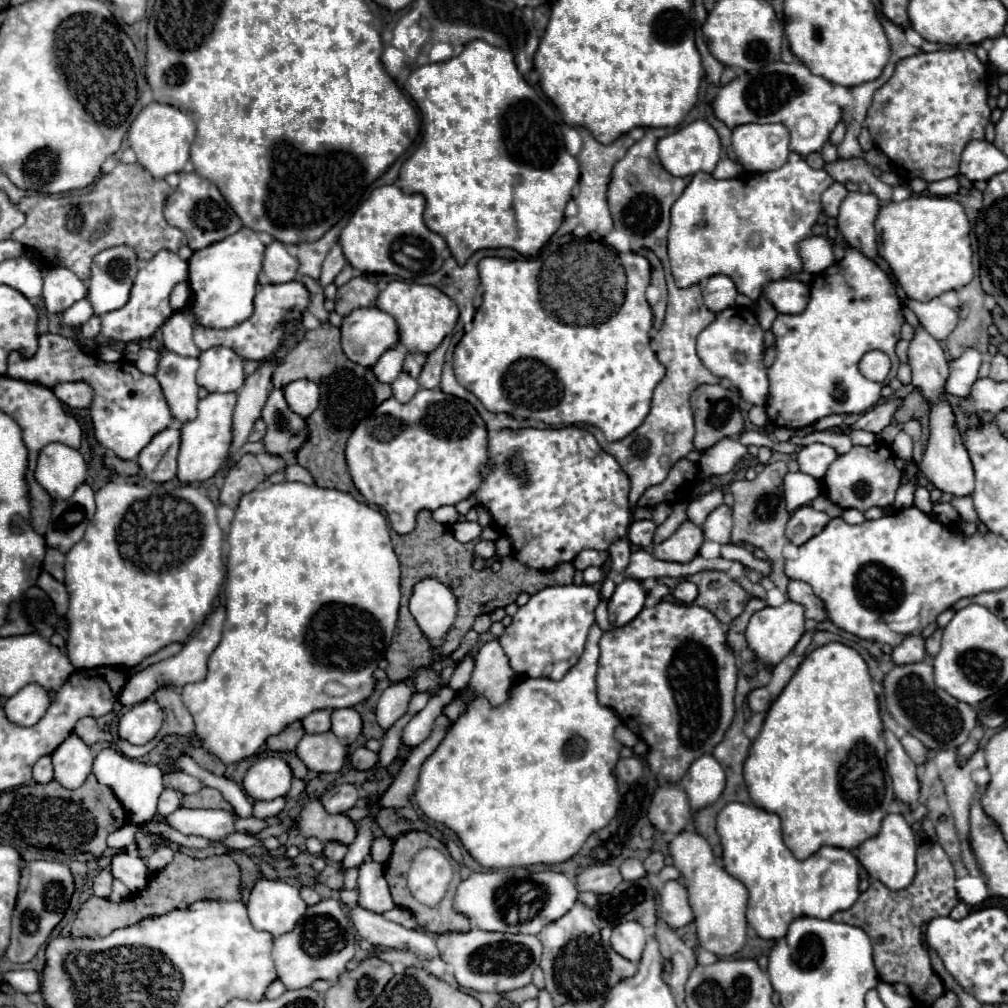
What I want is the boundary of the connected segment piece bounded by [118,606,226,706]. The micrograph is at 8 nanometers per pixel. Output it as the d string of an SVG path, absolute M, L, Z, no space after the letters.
M220 606L218 610L214 610L214 612L206 618L206 622L200 626L200 630L184 644L184 648L182 648L176 656L172 656L172 658L168 658L168 660L162 660L162 662L158 662L158 664L152 664L152 666L148 666L148 668L144 668L144 670L140 670L136 676L130 676L128 682L124 684L120 696L118 696L118 702L124 704L124 706L134 706L134 704L140 704L140 702L148 700L148 698L154 694L154 690L156 690L158 686L162 686L162 684L172 684L172 686L182 688L182 686L186 686L186 684L192 684L192 682L202 680L202 678L206 676L206 660L208 660L210 652L214 652L214 648L218 646L218 640L220 640L220 636L222 636L224 618L226 618L226 612L224 612L224 608Z

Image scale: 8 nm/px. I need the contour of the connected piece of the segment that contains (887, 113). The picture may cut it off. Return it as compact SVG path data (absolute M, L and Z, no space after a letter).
M956 48L956 50L938 50L938 52L930 52L930 54L920 52L918 56L910 56L910 58L906 58L906 60L900 60L900 62L896 64L896 70L894 70L892 78L890 78L882 88L876 90L874 100L872 100L872 106L870 106L870 110L868 110L868 114L866 114L864 124L866 124L866 128L870 130L870 136L872 136L872 140L876 142L876 146L898 166L898 172L900 172L902 176L908 176L908 178L918 176L918 178L922 178L922 180L926 180L926 182L934 182L934 180L944 180L944 178L950 178L950 176L956 176L956 174L958 174L960 156L962 156L964 146L966 146L970 140L982 140L982 138L984 138L984 128L986 128L986 124L990 122L990 114L992 114L992 110L988 108L986 66L976 58L974 50L970 50L970 48Z

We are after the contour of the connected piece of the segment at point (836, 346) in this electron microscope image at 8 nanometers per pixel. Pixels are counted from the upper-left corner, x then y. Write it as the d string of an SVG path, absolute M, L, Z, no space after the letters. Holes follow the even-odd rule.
M846 248L844 260L832 264L828 270L824 270L822 274L818 274L818 276L814 278L814 282L810 284L810 302L808 302L806 310L804 310L802 314L794 314L794 316L778 314L778 318L776 318L774 324L772 324L772 332L774 332L774 336L776 336L776 350L778 350L778 354L776 354L774 364L768 368L770 396L768 396L768 402L766 402L766 414L768 414L768 418L770 418L770 424L772 424L772 426L784 426L784 428L798 430L798 428L812 426L816 420L820 420L820 418L824 418L824 416L830 416L830 414L860 414L860 412L866 412L866 410L870 410L872 406L876 406L876 402L880 400L880 390L882 390L882 386L888 384L888 380L896 374L896 370L898 370L898 366L900 366L900 362L898 362L898 358L896 358L896 354L894 354L894 346L896 346L896 342L900 340L900 324L902 324L902 322L904 322L904 316L902 316L902 312L900 312L900 300L898 300L898 296L896 296L894 284L892 284L892 280L888 278L888 274L886 274L876 262L866 260L866 256L862 256L860 252L854 252L854 248ZM870 350L882 350L882 352L888 354L890 360L892 360L890 376L888 376L888 380L882 382L882 384L872 382L872 380L866 380L866 378L860 374L860 370L858 370L860 358L862 358L866 352L870 352Z

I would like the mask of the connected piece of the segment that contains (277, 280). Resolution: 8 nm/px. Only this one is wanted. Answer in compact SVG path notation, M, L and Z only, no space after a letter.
M274 240L264 254L264 278L270 284L282 284L282 282L290 282L296 276L298 270L298 260L292 258L286 252L286 246L278 240Z

